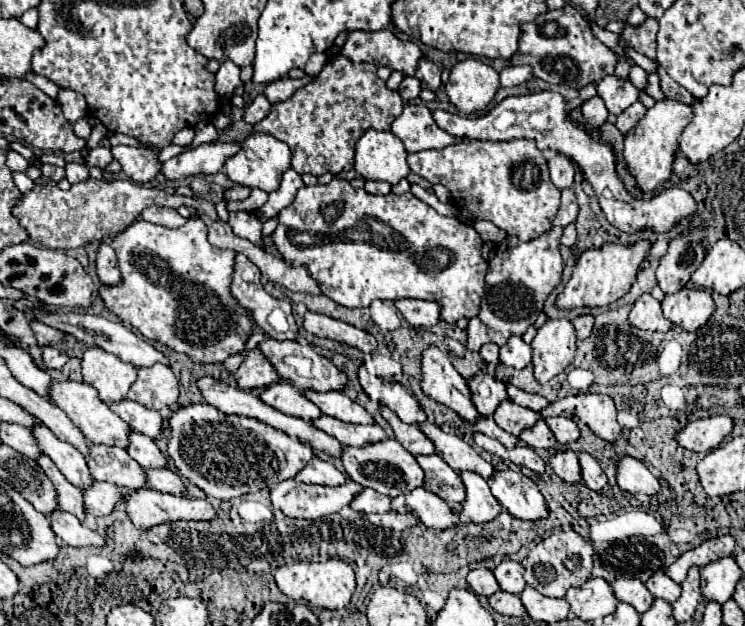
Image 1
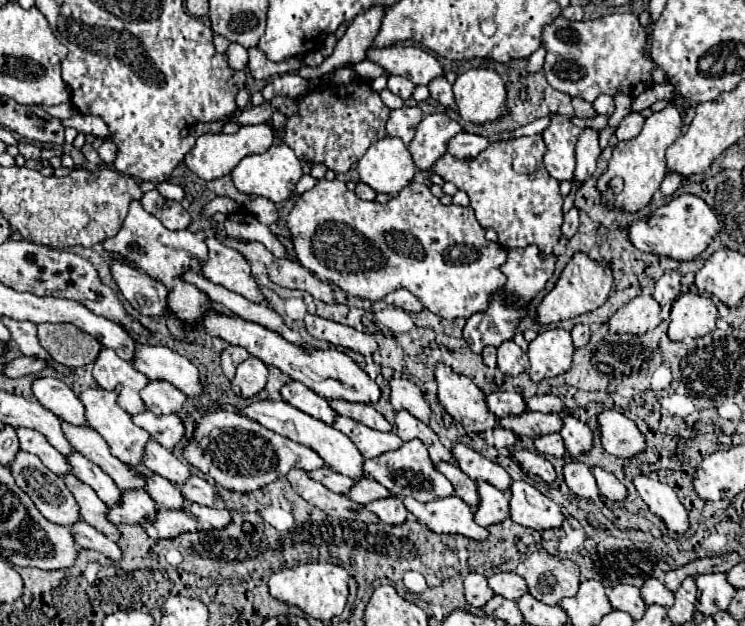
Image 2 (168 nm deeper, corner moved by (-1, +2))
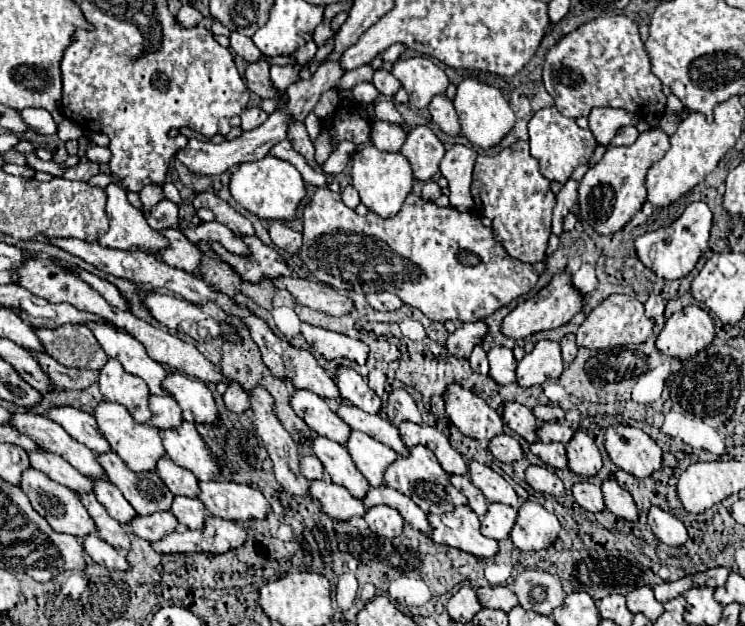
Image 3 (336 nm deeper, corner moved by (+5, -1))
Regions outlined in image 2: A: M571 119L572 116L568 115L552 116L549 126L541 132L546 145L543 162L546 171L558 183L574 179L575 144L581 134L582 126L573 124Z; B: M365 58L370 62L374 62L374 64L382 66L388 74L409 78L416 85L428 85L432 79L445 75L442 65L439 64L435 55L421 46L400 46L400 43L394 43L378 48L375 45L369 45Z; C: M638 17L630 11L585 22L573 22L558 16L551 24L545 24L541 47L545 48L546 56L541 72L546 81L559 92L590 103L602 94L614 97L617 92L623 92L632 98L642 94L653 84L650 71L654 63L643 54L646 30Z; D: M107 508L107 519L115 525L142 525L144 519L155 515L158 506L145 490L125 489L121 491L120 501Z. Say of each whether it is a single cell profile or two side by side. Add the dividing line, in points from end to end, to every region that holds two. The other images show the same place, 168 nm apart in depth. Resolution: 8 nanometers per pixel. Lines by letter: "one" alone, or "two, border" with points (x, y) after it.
A: one
B: one
C: one
D: one

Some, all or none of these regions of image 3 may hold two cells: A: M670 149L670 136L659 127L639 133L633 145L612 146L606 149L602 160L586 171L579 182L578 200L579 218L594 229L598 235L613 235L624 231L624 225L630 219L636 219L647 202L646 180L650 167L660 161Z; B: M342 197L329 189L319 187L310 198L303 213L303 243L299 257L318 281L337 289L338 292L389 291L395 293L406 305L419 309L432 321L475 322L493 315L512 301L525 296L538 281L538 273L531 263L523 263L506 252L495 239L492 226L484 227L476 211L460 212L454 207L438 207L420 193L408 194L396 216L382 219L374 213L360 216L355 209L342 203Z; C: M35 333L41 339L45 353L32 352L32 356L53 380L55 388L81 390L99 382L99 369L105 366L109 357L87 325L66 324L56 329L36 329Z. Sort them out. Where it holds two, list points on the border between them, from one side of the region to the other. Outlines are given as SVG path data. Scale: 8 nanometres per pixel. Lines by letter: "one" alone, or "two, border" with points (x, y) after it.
A: one
B: one
C: two, border (45, 353), (66, 366), (98, 370)

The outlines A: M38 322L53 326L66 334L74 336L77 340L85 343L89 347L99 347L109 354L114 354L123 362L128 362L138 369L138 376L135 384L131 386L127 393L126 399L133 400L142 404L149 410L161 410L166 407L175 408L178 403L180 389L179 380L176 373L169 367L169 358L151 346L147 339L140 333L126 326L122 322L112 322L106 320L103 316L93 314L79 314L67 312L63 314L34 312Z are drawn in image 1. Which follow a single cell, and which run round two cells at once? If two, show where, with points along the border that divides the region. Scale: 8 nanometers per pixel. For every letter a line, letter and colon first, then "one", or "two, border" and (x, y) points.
A: two, border (168, 366), (162, 362), (156, 362), (149, 366), (137, 368)

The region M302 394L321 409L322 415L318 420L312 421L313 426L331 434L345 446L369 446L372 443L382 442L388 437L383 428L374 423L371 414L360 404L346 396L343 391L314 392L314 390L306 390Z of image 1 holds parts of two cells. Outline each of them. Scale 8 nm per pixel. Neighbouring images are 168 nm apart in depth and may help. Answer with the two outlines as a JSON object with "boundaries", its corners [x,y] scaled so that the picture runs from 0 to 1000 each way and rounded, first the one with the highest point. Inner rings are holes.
{"boundaries":[[[[411,623],[405,629],[431,653],[432,663],[472,677],[502,676],[498,661],[464,633],[460,625],[421,626],[421,623]]],[[[431,663],[427,671],[419,673],[420,681],[452,700],[463,712],[489,714],[495,709],[513,706],[518,696],[514,684],[506,676],[485,679],[472,677]]]]}

